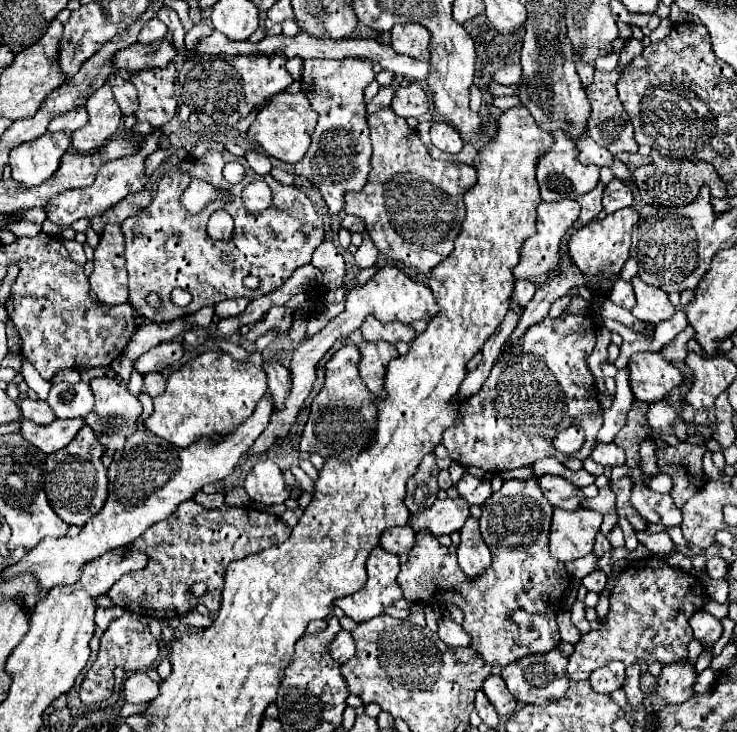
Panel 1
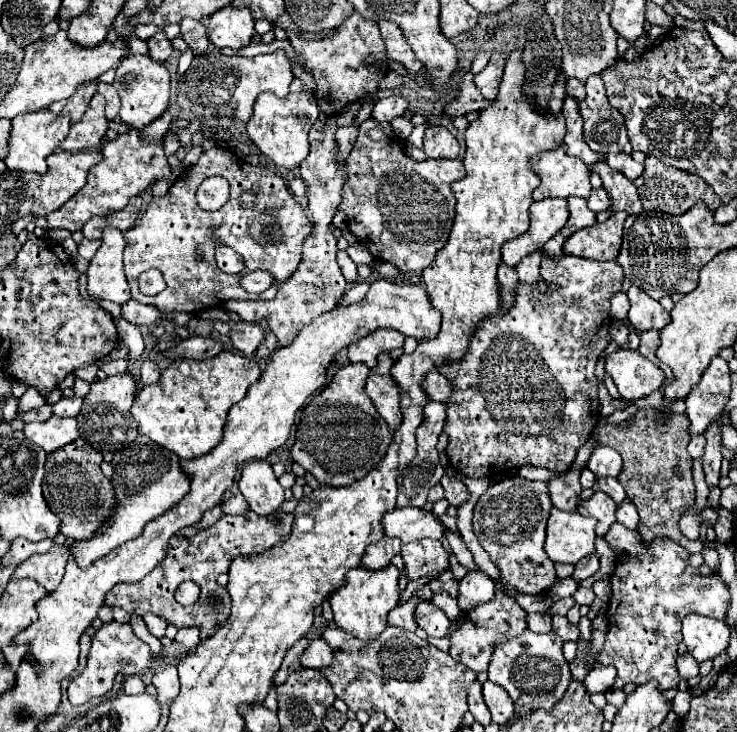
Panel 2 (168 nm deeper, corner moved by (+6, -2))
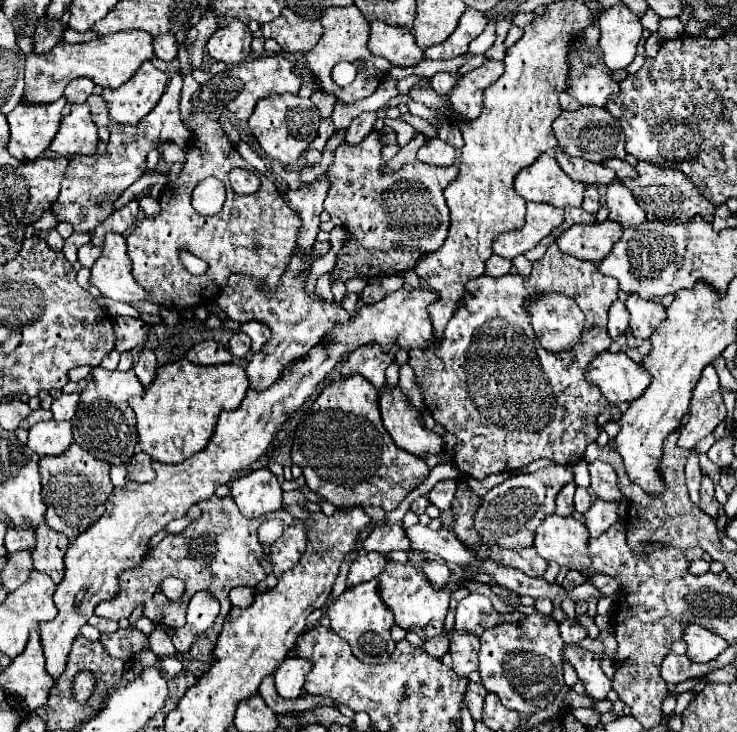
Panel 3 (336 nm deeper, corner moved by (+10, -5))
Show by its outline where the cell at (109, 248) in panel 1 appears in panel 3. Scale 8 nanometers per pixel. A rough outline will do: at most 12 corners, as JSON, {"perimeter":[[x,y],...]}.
{"perimeter":[[106,235],[90,283],[124,303],[146,299],[124,235]]}

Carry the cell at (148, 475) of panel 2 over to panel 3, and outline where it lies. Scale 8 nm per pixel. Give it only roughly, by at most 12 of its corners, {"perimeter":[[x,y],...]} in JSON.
{"perimeter":[[136,451],[126,465],[130,479],[152,481],[152,457]]}

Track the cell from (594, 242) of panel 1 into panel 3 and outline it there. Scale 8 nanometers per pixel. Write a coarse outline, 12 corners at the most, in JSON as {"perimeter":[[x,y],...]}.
{"perimeter":[[614,221],[572,225],[562,253],[600,263],[622,237]]}

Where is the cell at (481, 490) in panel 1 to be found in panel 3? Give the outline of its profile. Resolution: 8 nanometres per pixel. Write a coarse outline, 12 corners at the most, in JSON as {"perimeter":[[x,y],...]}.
{"perimeter":[[444,479],[428,493],[440,511],[450,509],[456,481]]}

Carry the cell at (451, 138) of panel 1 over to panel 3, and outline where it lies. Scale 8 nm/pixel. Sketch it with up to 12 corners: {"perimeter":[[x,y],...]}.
{"perimeter":[[434,137],[420,147],[428,165],[452,165],[456,149]]}

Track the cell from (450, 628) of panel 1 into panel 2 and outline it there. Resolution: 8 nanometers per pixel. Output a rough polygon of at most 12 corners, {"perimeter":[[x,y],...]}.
{"perimeter":[[430,602],[418,604],[416,622],[426,634],[444,638],[446,614]]}

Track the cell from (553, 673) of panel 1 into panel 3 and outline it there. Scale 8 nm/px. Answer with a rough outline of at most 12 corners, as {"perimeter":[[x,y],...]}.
{"perimeter":[[544,613],[480,637],[482,685],[522,715],[564,687],[558,623]]}

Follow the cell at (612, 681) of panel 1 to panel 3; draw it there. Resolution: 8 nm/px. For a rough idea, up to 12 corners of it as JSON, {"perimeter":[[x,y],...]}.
{"perimeter":[[564,645],[590,697],[606,699],[612,681],[600,667],[600,655]]}

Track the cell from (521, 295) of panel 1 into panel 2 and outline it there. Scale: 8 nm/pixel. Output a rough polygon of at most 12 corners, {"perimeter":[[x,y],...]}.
{"perimeter":[[542,248],[518,264],[516,272],[520,282],[528,286],[544,282],[540,278]]}

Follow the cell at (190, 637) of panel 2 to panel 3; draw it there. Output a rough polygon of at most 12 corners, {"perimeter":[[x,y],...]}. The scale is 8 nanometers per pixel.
{"perimeter":[[208,591],[196,593],[186,625],[172,631],[172,643],[188,653],[194,639],[220,612]]}

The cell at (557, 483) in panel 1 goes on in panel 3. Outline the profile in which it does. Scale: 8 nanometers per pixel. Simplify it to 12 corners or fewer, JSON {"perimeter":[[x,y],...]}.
{"perimeter":[[576,485],[562,487],[556,497],[556,513],[562,517],[572,515]]}

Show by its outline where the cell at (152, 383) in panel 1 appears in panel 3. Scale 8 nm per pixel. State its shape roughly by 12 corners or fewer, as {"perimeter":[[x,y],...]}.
{"perimeter":[[142,349],[134,373],[144,387],[150,387],[156,375],[156,355]]}

